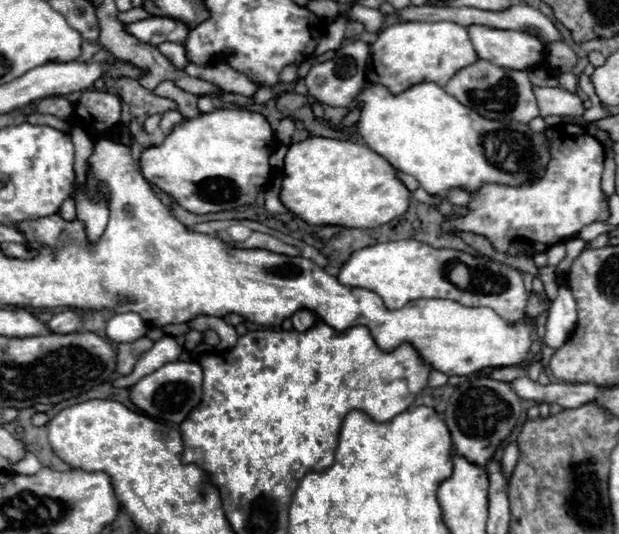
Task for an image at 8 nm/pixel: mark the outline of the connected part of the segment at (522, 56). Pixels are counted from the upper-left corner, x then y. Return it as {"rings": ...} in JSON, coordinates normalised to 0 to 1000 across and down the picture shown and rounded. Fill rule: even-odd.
{"rings":[[[759,47],[756,66],[769,103],[775,110],[795,114],[798,122],[817,129],[856,129],[863,122],[882,122],[879,84],[856,62]]]}

